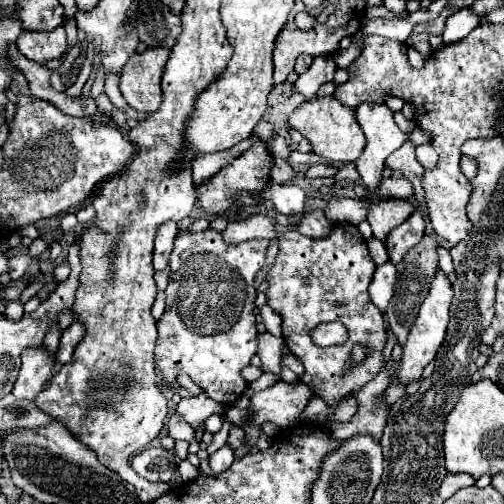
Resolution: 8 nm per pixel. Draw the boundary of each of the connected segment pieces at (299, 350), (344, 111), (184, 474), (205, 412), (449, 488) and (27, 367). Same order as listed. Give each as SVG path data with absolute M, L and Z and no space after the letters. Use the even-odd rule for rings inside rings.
M336 223L330 235L322 239L310 239L300 235L296 229L290 229L278 237L278 245L278 257L266 275L266 303L280 313L284 341L306 367L302 381L312 385L328 405L334 405L372 381L382 367L386 339L384 319L368 297L368 285L376 265L368 255L366 241L358 227L350 223ZM326 321L340 321L346 327L346 343L326 349L312 343L310 331ZM356 343L370 345L372 353L362 365L352 367L348 359Z
M314 97L304 101L288 115L288 125L300 131L312 145L312 151L328 161L350 163L360 157L364 151L364 133L360 133L360 125L356 121L356 109L342 105L336 97Z
M181 461L178 466L183 483L193 481L199 475L198 468L189 463L189 461Z
M204 393L196 395L196 397L186 397L186 399L180 399L180 403L176 405L176 413L188 421L192 427L200 427L212 413L218 413L218 415L224 415L228 407L224 405L218 405L214 399L206 397Z
M466 473L466 475L446 475L444 483L440 485L438 495L440 495L442 499L448 499L448 497L450 497L452 493L456 493L458 489L470 487L470 485L474 485L474 483L476 483L476 479L474 479L474 477L468 477L468 473Z
M44 345L26 349L22 353L22 367L12 395L18 399L36 399L40 389L50 381L54 371L54 357L44 353Z

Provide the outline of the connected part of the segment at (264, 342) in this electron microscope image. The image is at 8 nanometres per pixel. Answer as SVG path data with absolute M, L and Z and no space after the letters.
M260 333L258 335L258 357L262 359L262 371L270 373L280 373L280 349L282 349L282 339L270 335L270 333Z

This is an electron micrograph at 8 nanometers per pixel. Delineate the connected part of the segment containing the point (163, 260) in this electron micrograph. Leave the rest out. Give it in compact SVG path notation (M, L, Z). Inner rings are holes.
M166 221L158 227L156 241L154 241L154 269L160 271L166 267L170 253L174 249L174 239L178 233L178 225L174 221Z

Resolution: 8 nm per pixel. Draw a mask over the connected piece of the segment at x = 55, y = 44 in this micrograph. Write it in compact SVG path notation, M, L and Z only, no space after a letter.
M56 27L54 31L38 31L38 33L22 33L22 37L16 41L18 51L36 63L46 63L52 59L60 59L68 45L66 45L66 33L64 27Z

